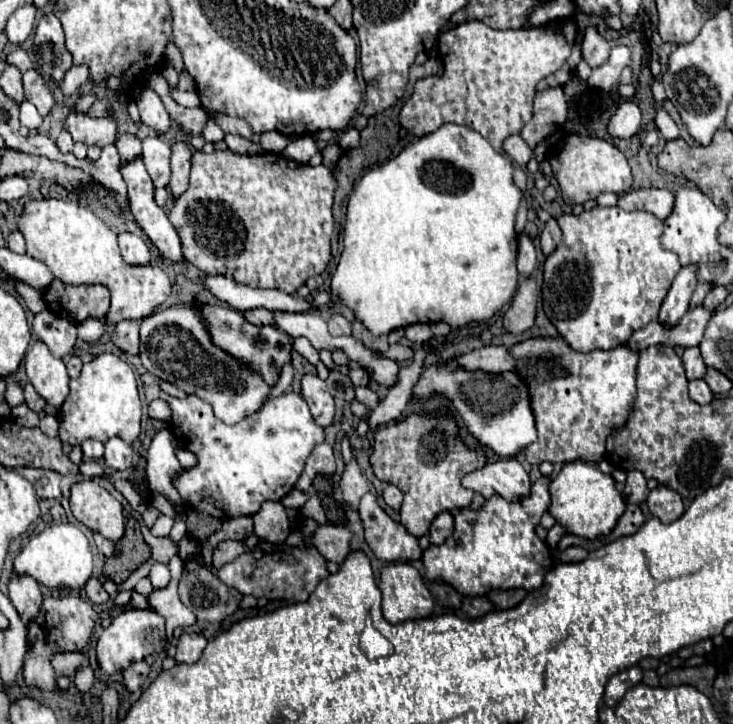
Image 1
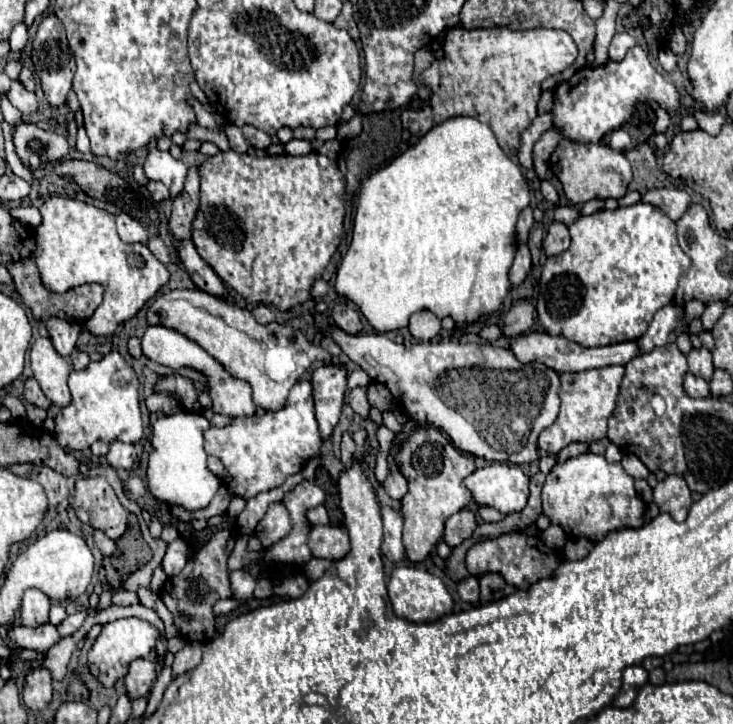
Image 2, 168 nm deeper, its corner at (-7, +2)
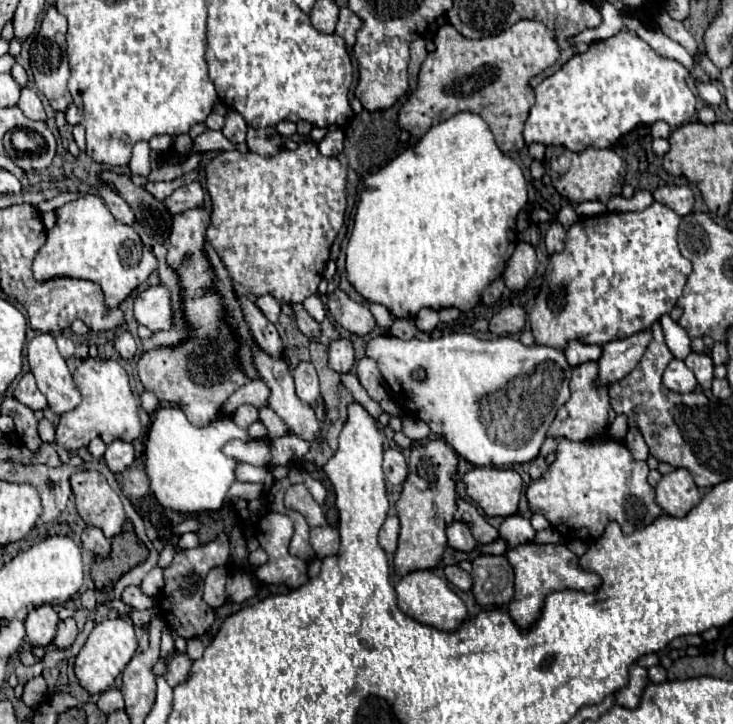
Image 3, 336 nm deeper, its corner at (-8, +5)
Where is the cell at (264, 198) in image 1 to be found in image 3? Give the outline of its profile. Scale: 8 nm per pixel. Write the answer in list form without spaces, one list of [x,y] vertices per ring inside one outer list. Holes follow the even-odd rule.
[[[314,141],[300,143],[296,151],[282,149],[274,157],[242,155],[238,149],[218,153],[206,165],[206,187],[212,199],[212,223],[206,231],[236,285],[248,287],[252,297],[274,295],[278,303],[302,303],[318,291],[330,247],[344,225],[346,171],[336,157],[324,157]]]

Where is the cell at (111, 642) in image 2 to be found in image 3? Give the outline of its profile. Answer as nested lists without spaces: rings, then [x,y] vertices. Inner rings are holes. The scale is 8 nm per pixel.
[[[116,617],[116,619],[102,621],[92,629],[86,645],[80,649],[76,663],[74,663],[74,673],[90,695],[104,693],[106,689],[114,685],[114,679],[118,677],[118,673],[124,671],[126,663],[132,659],[136,649],[138,649],[138,639],[136,639],[134,625],[128,617]]]

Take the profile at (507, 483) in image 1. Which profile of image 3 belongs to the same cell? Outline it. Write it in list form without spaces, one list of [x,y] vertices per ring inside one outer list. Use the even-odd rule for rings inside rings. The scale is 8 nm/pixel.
[[[474,467],[462,481],[472,501],[488,517],[508,517],[518,513],[522,497],[522,477],[508,467]]]

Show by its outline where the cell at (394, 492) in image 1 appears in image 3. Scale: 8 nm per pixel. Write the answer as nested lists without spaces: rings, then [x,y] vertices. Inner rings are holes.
[[[388,449],[384,453],[384,473],[392,485],[402,485],[408,475],[408,465],[400,449]]]

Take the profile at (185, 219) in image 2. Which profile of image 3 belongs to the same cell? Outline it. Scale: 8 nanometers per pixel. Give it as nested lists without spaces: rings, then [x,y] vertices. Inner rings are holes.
[[[196,207],[182,211],[172,221],[168,263],[180,275],[184,287],[184,309],[186,319],[192,325],[194,337],[178,349],[156,349],[148,351],[138,361],[138,375],[146,391],[152,391],[160,401],[176,403],[190,423],[206,425],[220,415],[222,403],[248,379],[240,373],[236,363],[236,337],[226,321],[222,321],[222,303],[216,293],[212,293],[212,269],[204,257],[204,231],[210,225],[210,215],[206,209]]]

